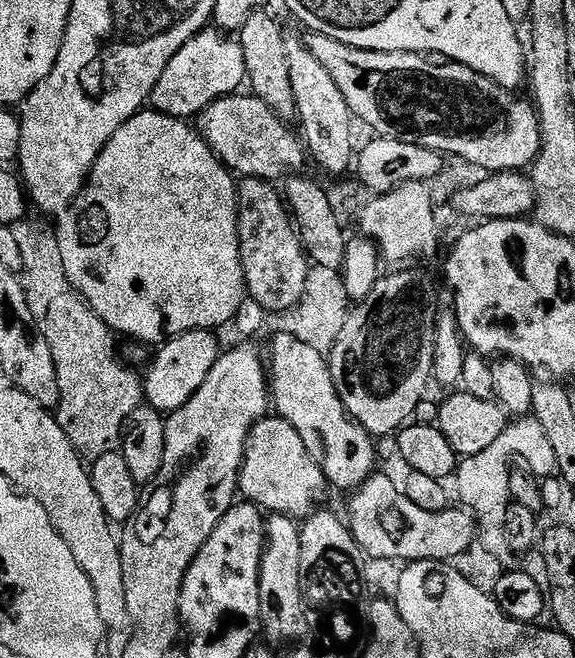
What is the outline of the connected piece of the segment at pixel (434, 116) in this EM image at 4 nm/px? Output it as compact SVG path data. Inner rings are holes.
M308 32L306 43L310 54L314 54L314 58L318 58L318 62L322 62L322 66L326 66L326 71L330 74L330 78L334 78L334 82L338 82L338 90L342 90L342 98L346 98L353 117L359 123L361 120L362 123L369 124L376 131L373 133L380 136L403 138L403 140L410 142L414 146L426 146L430 150L447 154L449 157L466 159L470 163L476 163L478 167L492 174L527 169L540 152L540 122L535 107L528 100L528 104L524 100L519 100L516 97L517 93L515 91L498 86L490 78L486 78L482 74L470 70L464 64L437 62L435 59L429 58L427 55L419 52L379 52L378 50L366 50L365 48L346 46L346 42L338 42L338 38L330 38L321 32Z

